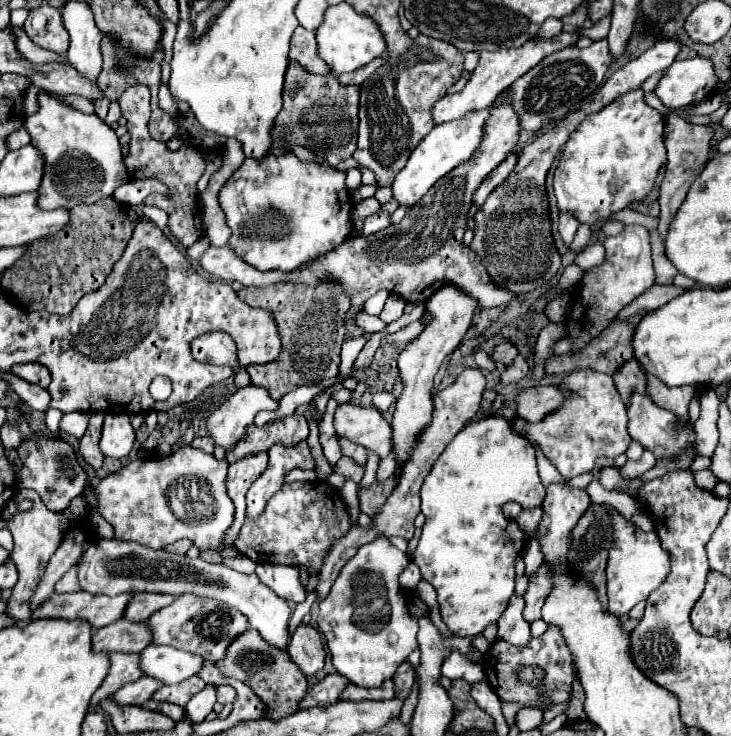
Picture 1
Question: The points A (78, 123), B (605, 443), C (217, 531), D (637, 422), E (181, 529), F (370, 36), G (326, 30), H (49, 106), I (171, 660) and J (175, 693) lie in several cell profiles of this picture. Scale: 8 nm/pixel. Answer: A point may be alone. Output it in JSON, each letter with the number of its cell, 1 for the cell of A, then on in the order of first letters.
{"A":1,"B":2,"C":3,"D":4,"E":3,"F":5,"G":5,"H":1,"I":6,"J":7}

